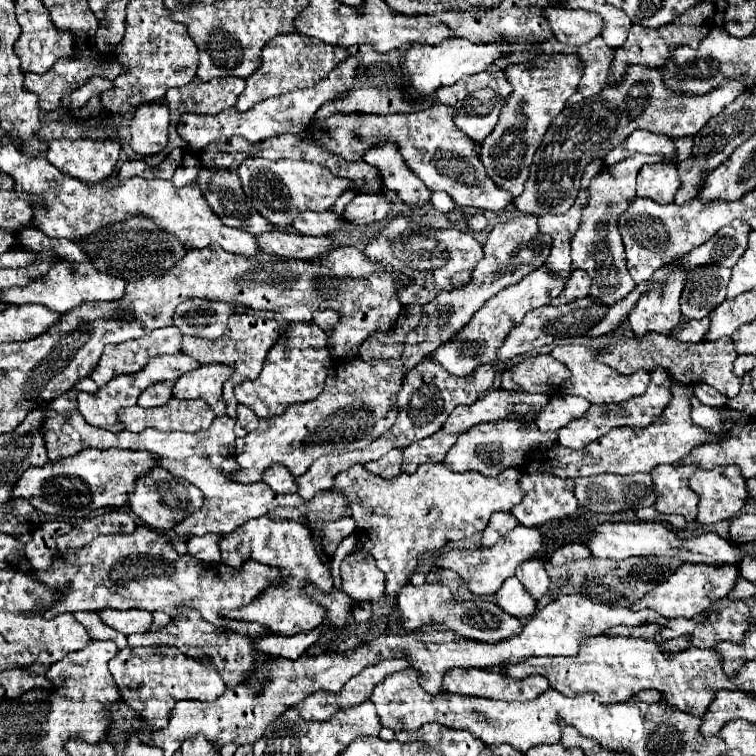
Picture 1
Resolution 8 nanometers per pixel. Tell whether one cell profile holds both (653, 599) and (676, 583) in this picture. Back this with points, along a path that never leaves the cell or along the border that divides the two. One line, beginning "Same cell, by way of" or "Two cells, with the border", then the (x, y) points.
Same cell, by way of (664, 591)

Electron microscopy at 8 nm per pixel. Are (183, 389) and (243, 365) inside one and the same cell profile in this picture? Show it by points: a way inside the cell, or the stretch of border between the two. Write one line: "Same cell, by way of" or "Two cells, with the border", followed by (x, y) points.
Two cells, with the border (201, 366), (219, 363), (233, 367), (234, 374), (223, 386), (223, 400), (227, 409), (226, 414)

